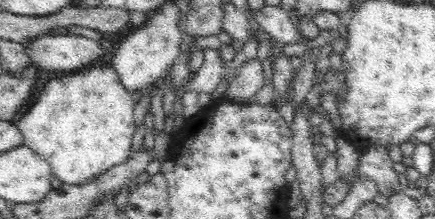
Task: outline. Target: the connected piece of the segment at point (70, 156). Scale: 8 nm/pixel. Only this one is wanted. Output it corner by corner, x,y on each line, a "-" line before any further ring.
92,66
87,70
74,73
64,73
62,75
54,75
46,82
45,88
41,89
37,101
20,120
17,120
16,125
21,136
23,137
23,144
28,146
31,150
42,156
50,164
50,174
56,176
61,180
62,184
66,185
84,185
94,178
100,177
103,173
106,173
109,169
117,165
125,164
131,158
131,140
133,138
133,132
137,125
135,124
135,118
133,117
133,110
135,108
136,101
133,99
133,94
130,93
121,83
117,73
113,70
113,67
100,66
95,68

